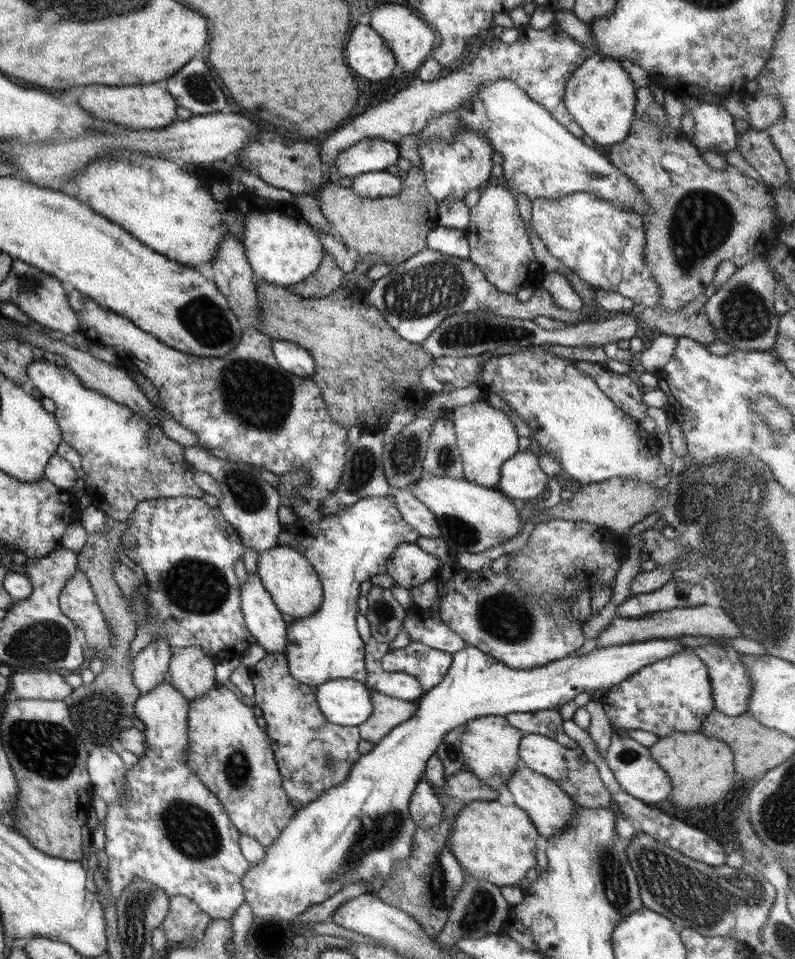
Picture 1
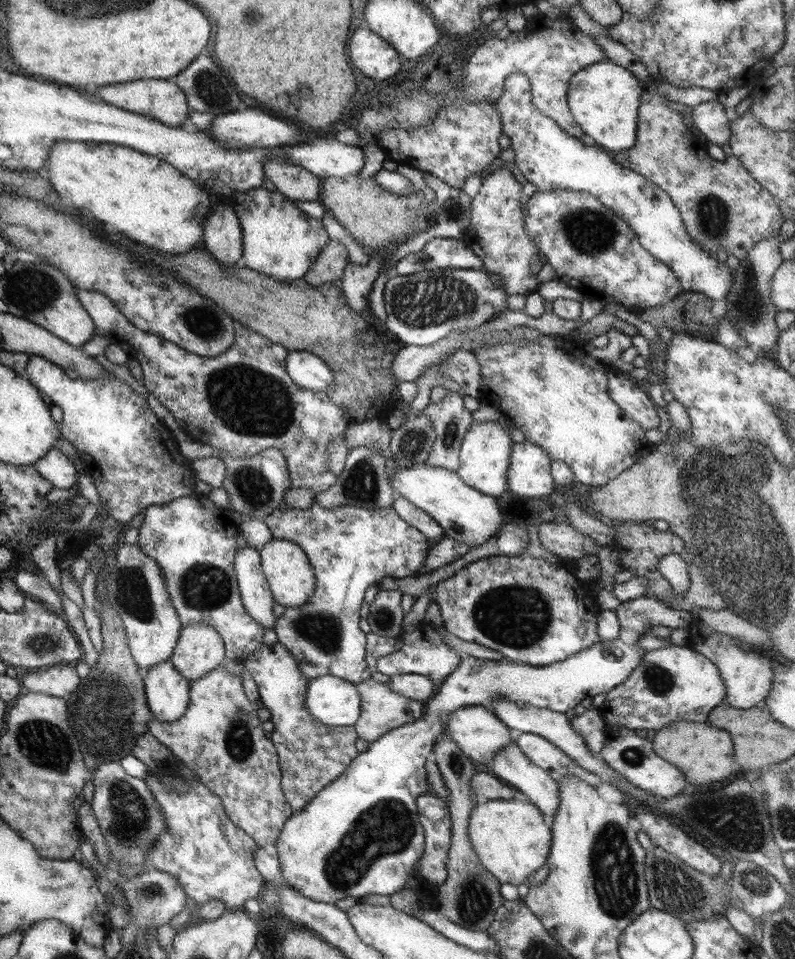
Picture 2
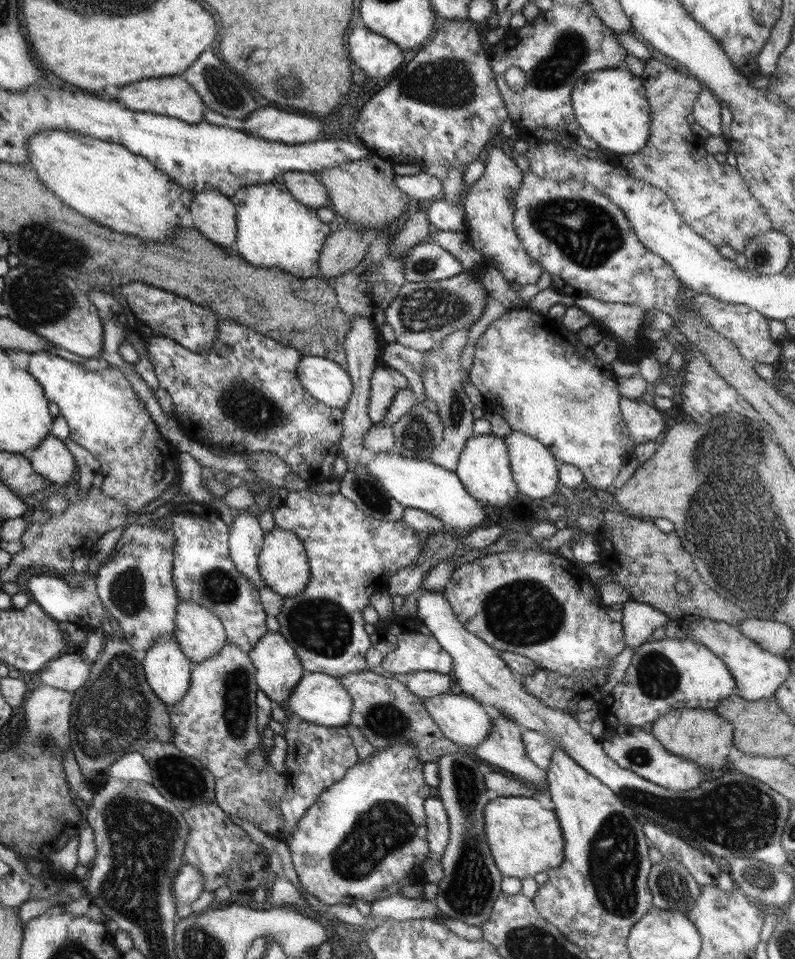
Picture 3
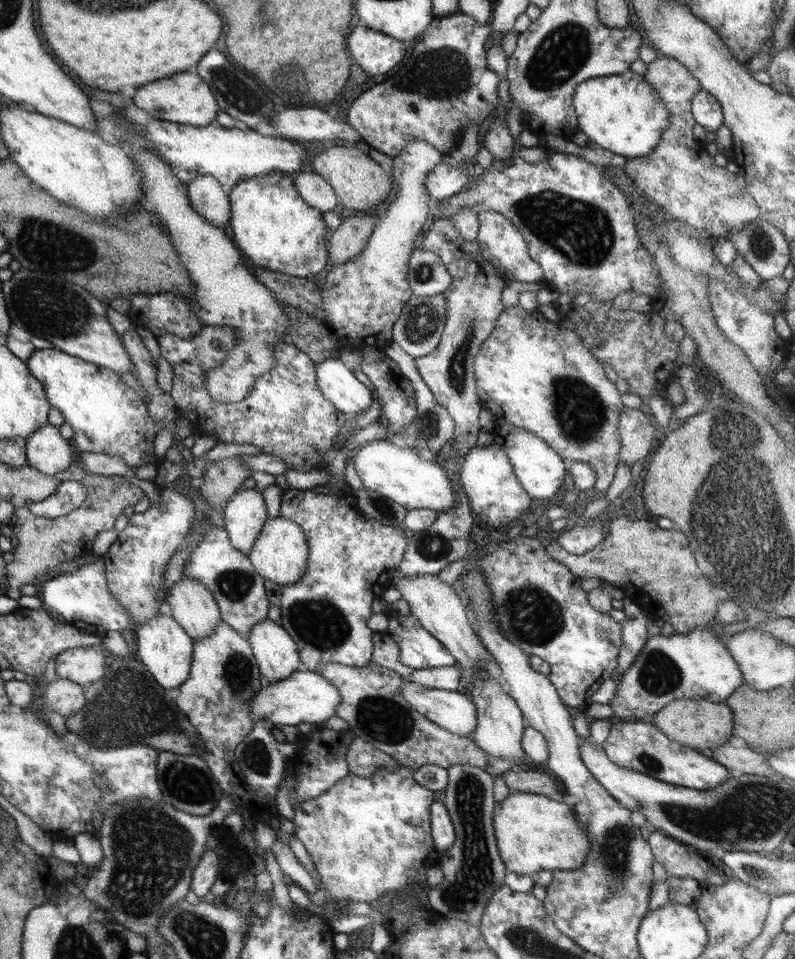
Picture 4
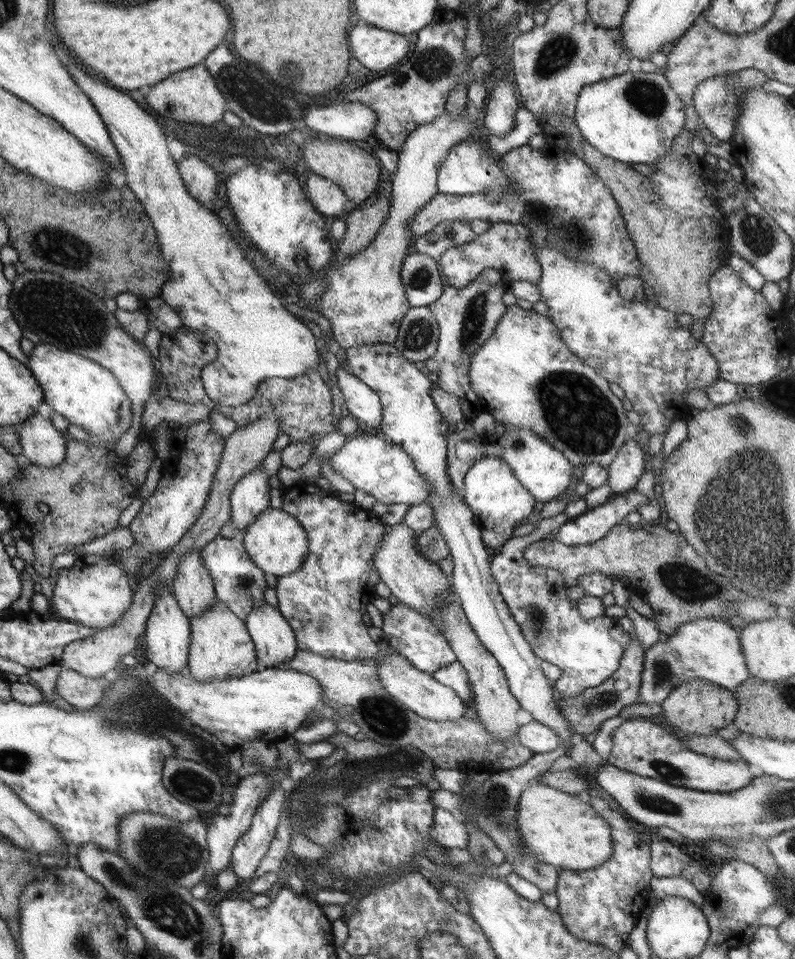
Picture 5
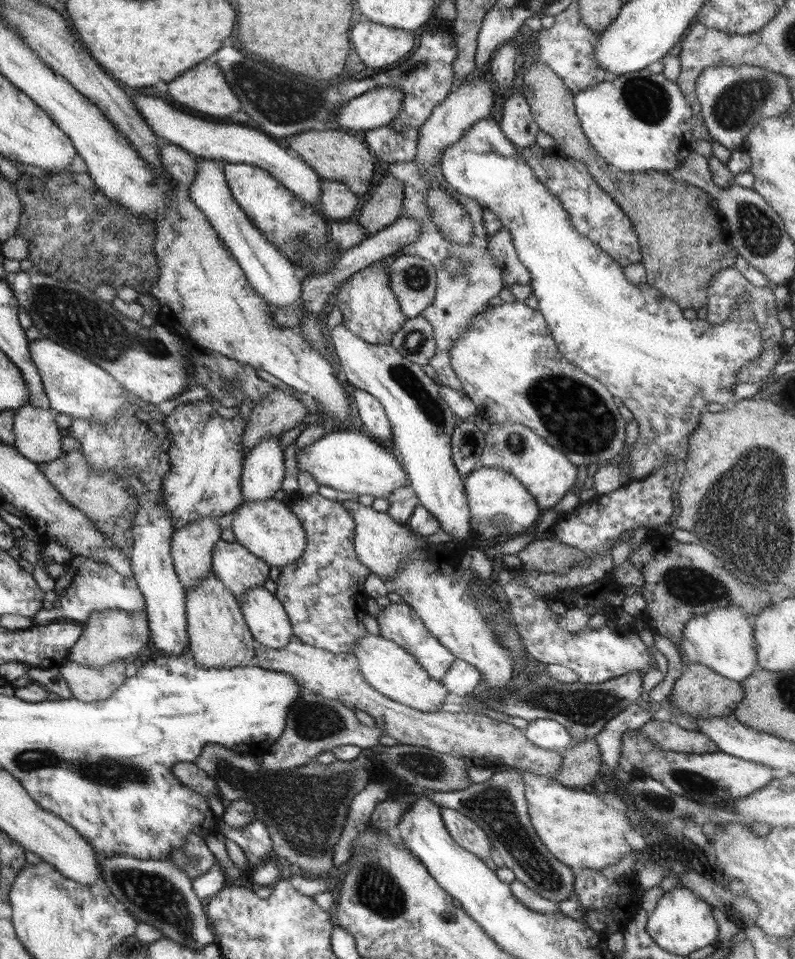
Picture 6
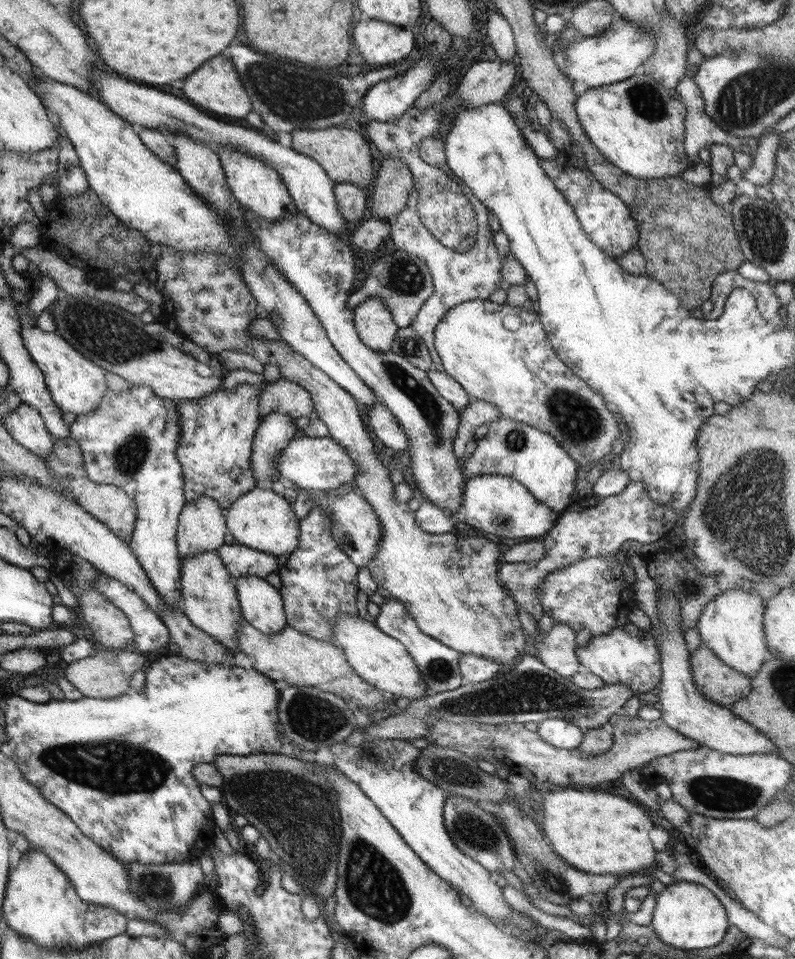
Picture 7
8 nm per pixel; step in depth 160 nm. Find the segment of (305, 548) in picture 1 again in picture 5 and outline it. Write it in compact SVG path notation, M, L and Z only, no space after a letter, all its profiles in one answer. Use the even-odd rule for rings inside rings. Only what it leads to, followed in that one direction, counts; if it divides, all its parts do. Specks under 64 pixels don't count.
M299 488L285 495L283 509L304 527L309 542L309 551L302 566L292 574L277 577L275 588L276 607L292 628L297 647L336 660L354 662L378 658L378 642L372 640L368 634L371 618L367 613L367 606L377 597L375 586L381 581L373 556L387 531L385 524L370 511L357 508L354 504L345 503L336 497L306 494Z

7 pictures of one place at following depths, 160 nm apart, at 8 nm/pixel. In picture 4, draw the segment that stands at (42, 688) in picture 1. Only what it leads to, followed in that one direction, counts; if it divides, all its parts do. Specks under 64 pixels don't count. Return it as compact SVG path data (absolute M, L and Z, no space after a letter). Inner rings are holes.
M100 645L68 649L56 657L57 678L66 678L84 686L96 684L106 674L109 656Z

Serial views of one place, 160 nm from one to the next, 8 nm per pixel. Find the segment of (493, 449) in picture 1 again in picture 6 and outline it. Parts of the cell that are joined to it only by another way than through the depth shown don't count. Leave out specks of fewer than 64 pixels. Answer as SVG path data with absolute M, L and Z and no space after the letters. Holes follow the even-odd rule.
M480 467L464 477L464 487L470 511L470 526L475 535L496 538L500 535L514 537L526 532L542 515L537 501L512 473L496 467Z

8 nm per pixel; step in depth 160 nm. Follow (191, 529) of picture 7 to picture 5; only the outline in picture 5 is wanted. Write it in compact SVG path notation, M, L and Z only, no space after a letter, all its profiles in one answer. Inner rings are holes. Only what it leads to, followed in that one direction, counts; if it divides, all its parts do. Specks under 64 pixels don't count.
M197 548L197 550L189 550L181 558L181 561L176 567L176 576L170 585L180 610L189 619L193 616L202 616L213 605L213 602L215 602L213 580L202 560L200 548Z

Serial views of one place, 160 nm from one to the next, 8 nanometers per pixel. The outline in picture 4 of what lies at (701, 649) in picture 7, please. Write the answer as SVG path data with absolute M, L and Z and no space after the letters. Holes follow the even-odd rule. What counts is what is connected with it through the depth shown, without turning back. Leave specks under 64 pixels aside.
M682 697L680 700L669 702L653 717L654 724L670 740L705 754L712 751L713 748L718 748L721 744L729 742L728 739L733 735L733 712L725 701L712 702L702 698Z

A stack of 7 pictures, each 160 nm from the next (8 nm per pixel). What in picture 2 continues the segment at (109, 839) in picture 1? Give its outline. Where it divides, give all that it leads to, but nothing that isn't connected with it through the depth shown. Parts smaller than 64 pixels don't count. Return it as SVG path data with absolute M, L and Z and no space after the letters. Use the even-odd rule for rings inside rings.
M170 659L143 674L148 708L158 723L172 723L184 716L189 705L190 683L174 670ZM152 772L143 779L155 802L159 804L159 809L167 818L165 824L168 826L158 836L156 846L146 854L144 863L148 865L148 868L154 868L175 876L184 893L198 904L218 900L223 901L227 910L242 910L248 900L259 898L266 880L260 875L256 869L256 863L254 863L254 851L258 845L249 834L237 828L236 824L230 820L221 798L216 796L207 786L192 786L182 792L173 791L162 784Z

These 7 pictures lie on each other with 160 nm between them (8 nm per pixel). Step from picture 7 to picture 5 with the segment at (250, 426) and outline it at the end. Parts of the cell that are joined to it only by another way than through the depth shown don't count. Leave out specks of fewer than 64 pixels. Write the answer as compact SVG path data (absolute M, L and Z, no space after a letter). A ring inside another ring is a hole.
M209 419L184 427L172 426L171 455L165 460L156 492L142 503L140 511L129 524L135 543L115 556L132 580L138 582L143 562L160 556L164 550L173 549L196 522L212 490L212 479L221 459L224 440L212 431Z

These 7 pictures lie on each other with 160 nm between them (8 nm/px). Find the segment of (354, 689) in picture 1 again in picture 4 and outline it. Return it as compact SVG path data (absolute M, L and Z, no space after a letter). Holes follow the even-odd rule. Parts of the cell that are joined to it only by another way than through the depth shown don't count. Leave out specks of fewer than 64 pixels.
M296 671L288 678L270 682L262 687L256 696L249 702L253 724L258 720L266 719L273 726L296 726L300 722L322 725L326 720L336 715L336 709L341 703L340 691L326 680L320 673L310 671Z

